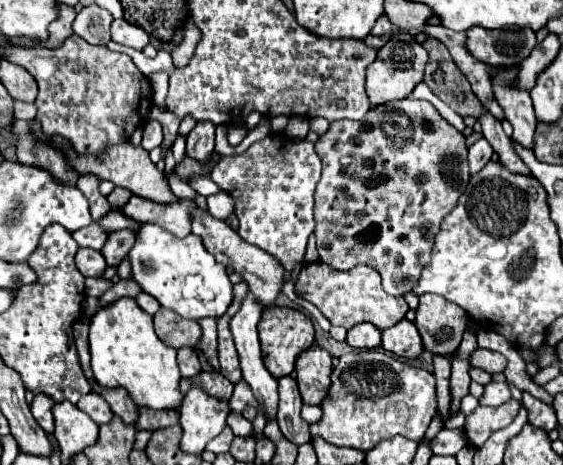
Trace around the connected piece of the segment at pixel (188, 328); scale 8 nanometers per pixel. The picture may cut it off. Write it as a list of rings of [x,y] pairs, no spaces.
[[[159,309],[153,317],[155,323],[155,333],[157,337],[167,345],[167,347],[195,347],[197,341],[201,339],[201,327],[195,321],[189,319],[179,319],[173,311]]]

